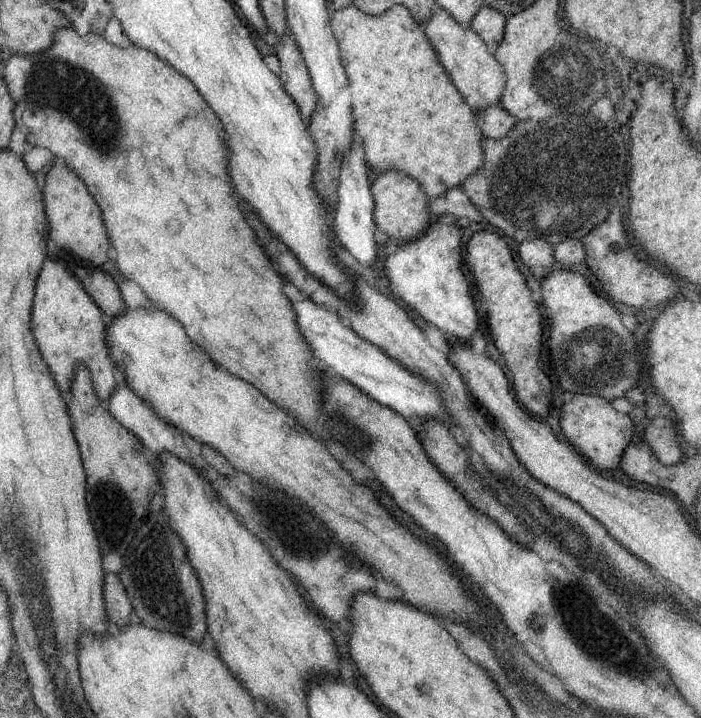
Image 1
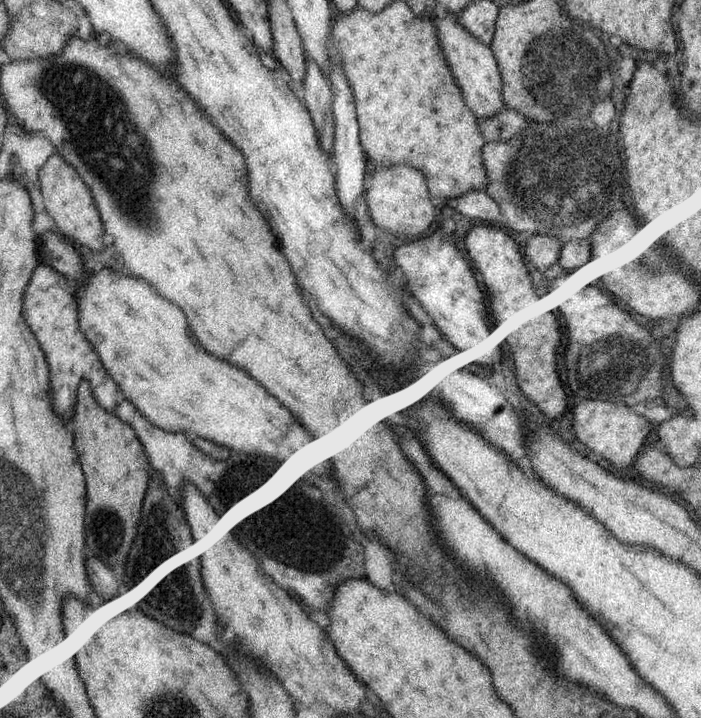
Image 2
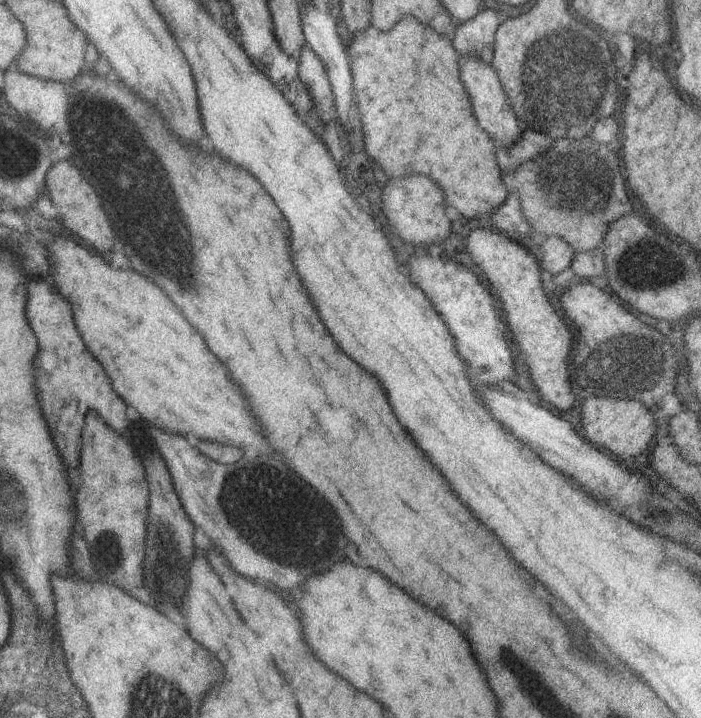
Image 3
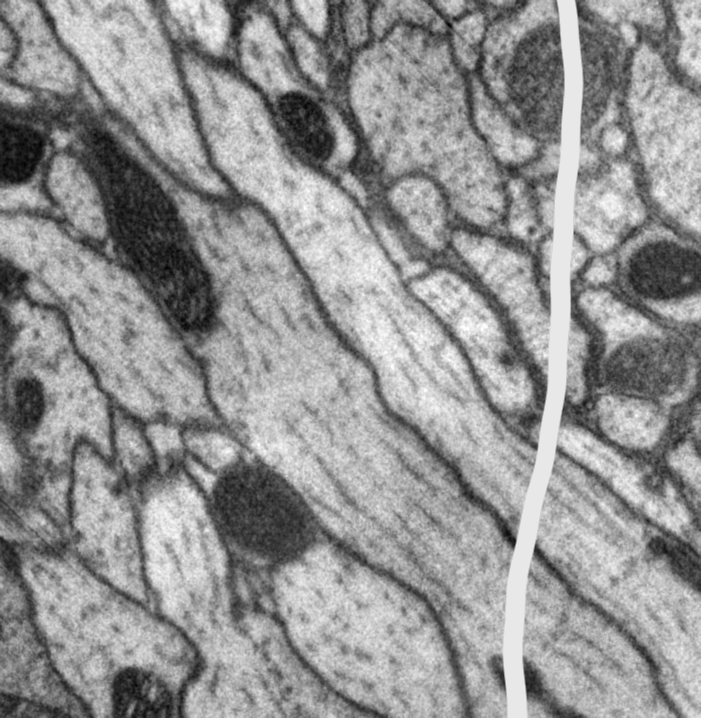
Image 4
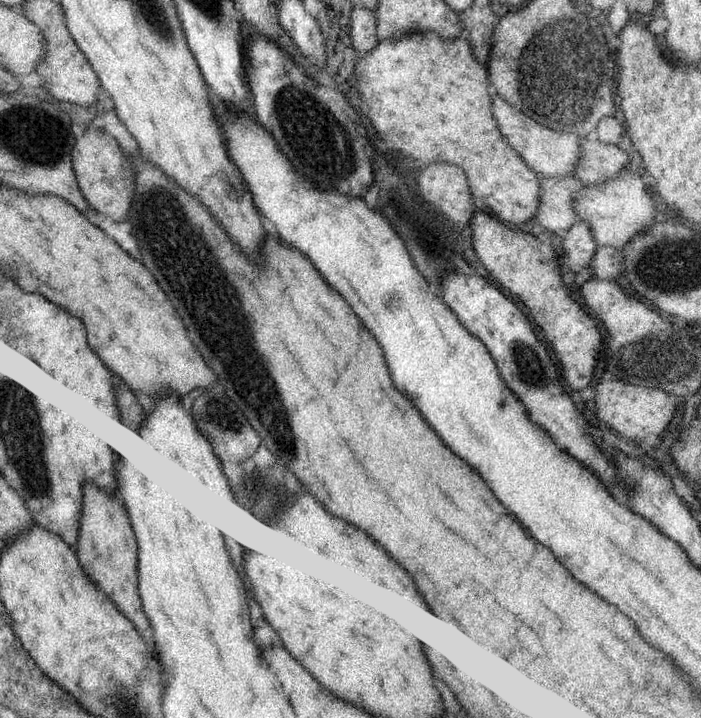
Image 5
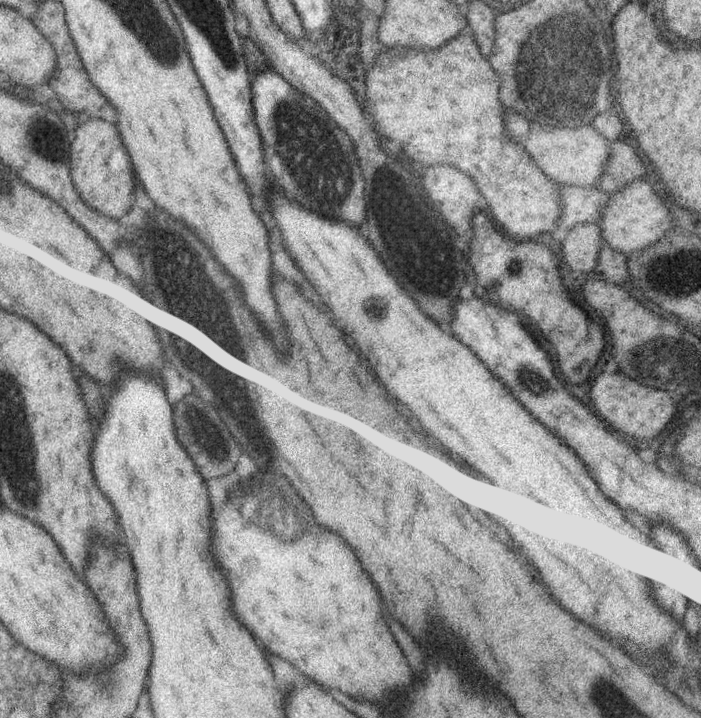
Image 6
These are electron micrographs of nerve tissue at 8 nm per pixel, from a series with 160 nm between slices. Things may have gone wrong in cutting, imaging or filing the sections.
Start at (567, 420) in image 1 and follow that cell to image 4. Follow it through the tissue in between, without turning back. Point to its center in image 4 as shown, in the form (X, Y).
(636, 425)

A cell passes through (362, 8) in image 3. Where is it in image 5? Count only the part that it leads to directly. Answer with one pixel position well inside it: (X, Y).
(364, 39)

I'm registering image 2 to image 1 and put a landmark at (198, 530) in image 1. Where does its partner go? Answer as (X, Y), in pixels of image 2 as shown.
(194, 525)

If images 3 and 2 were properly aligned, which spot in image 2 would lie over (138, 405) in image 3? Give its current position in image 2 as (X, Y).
(133, 398)

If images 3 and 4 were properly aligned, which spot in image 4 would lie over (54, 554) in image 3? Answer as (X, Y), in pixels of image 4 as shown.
(47, 554)

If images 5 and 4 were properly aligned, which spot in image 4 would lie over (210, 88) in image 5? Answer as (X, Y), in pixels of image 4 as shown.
(202, 92)

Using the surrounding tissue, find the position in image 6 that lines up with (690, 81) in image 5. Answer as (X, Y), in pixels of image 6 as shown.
(692, 73)

